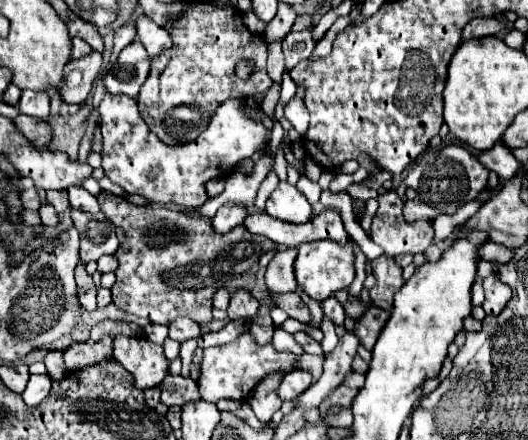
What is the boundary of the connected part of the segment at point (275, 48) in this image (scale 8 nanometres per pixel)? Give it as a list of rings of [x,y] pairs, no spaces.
[[[271,43],[269,45],[266,69],[273,82],[282,82],[281,76],[285,69],[285,61],[283,51],[281,51],[281,43]]]

